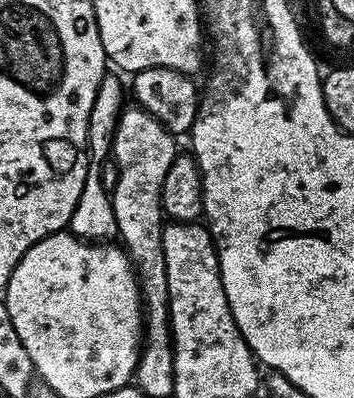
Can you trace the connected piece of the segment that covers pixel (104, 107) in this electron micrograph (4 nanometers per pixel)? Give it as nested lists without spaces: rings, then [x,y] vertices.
[[[108,72],[103,75],[101,84],[97,88],[97,96],[93,96],[93,112],[89,112],[89,128],[87,129],[87,175],[85,184],[81,188],[81,200],[77,200],[77,208],[73,208],[73,216],[69,223],[70,233],[76,238],[88,242],[106,243],[118,235],[117,216],[113,216],[111,195],[102,183],[102,166],[111,158],[111,138],[125,109],[123,102],[123,82],[120,75]]]

